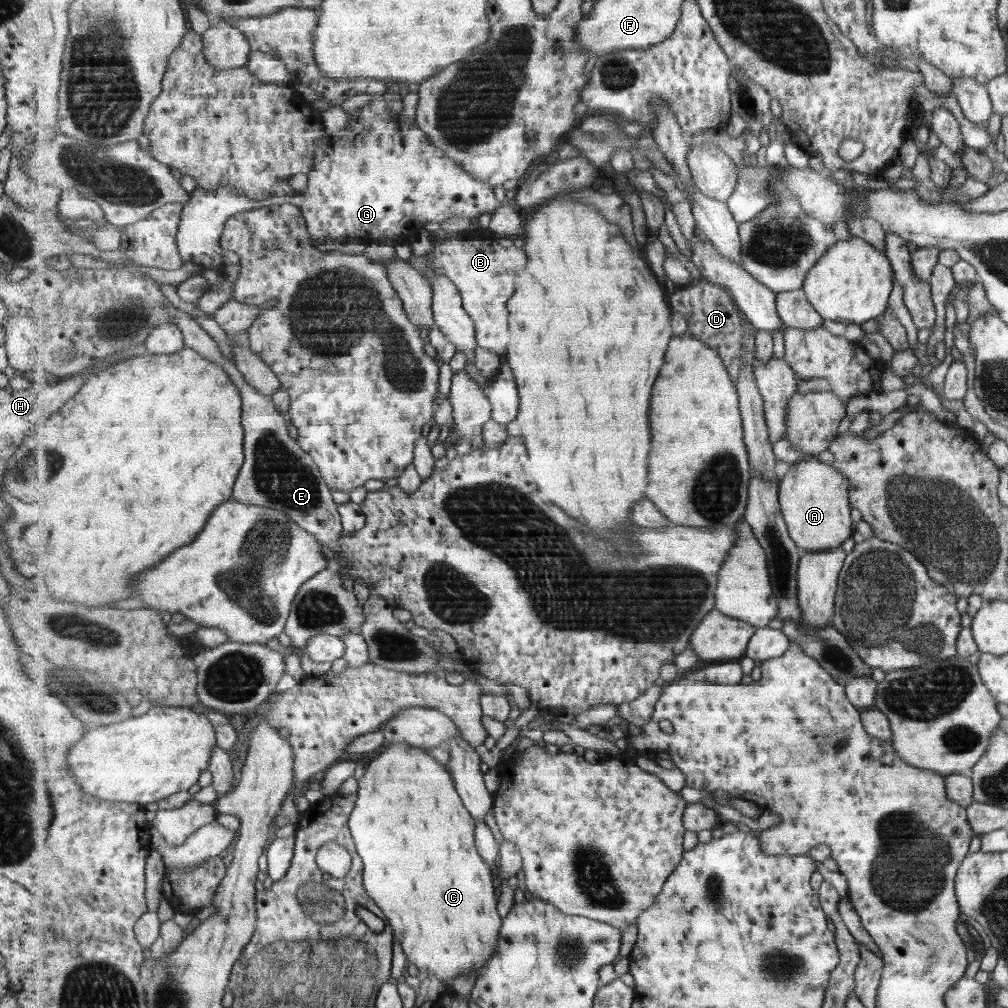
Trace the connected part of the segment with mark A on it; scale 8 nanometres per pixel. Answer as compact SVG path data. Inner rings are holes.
M817 456L790 464L778 487L784 519L801 553L841 547L848 538L854 536L850 478L833 464L824 464Z

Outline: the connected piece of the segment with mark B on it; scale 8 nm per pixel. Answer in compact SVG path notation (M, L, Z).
M489 227L463 230L458 234L458 240L447 236L446 240L441 244L434 244L427 253L436 266L434 275L448 276L459 287L465 310L476 324L478 346L502 356L505 356L509 344L507 302L515 294L517 274L527 262L525 254L523 247L501 246L500 237Z

